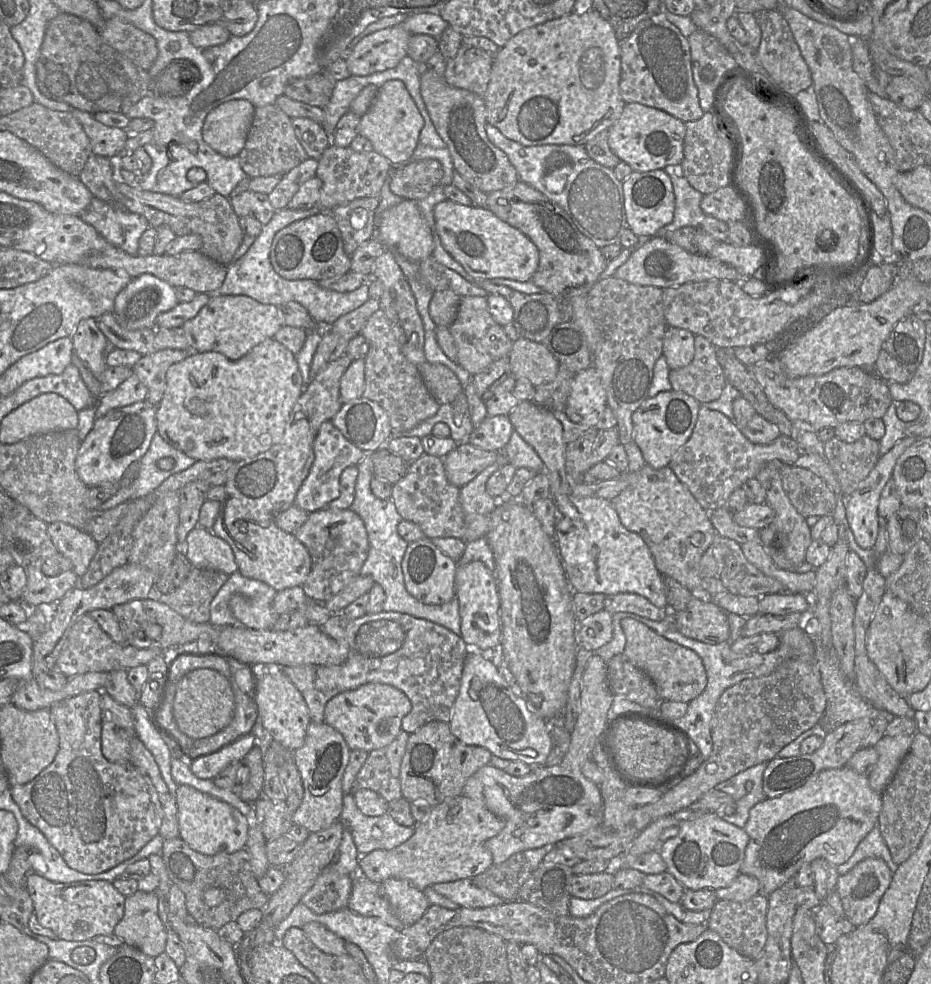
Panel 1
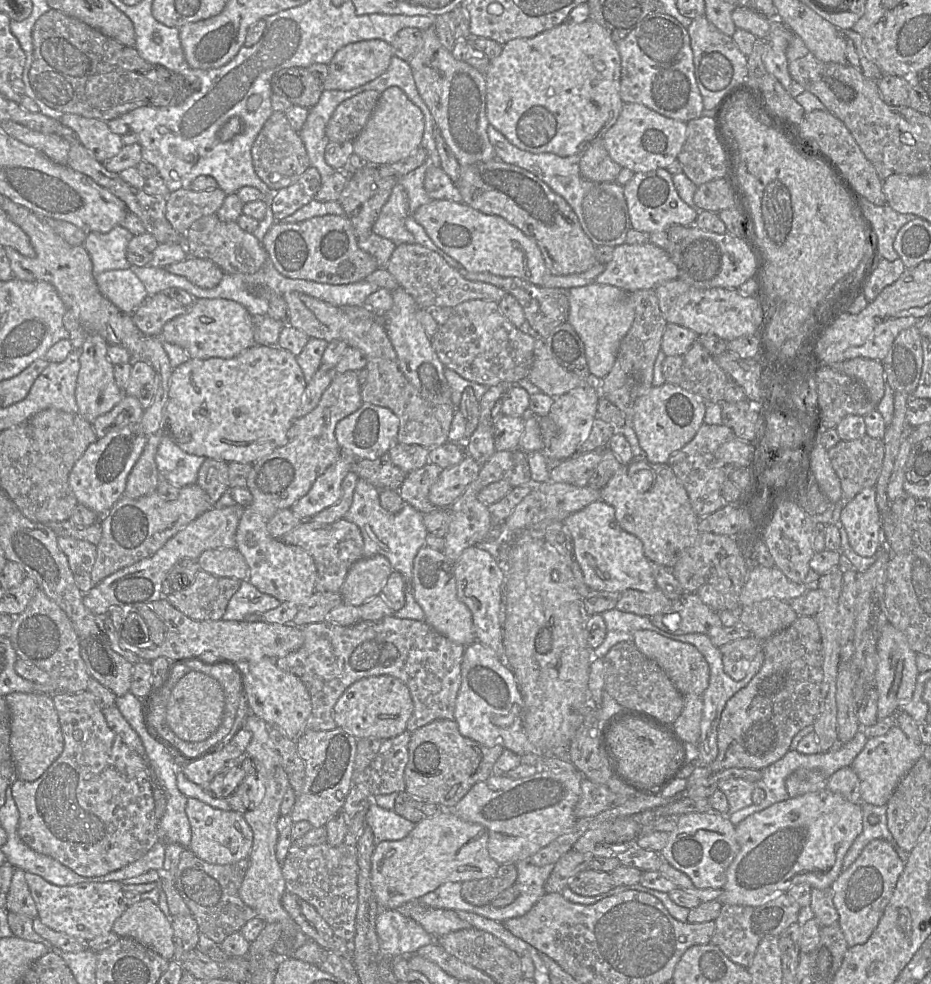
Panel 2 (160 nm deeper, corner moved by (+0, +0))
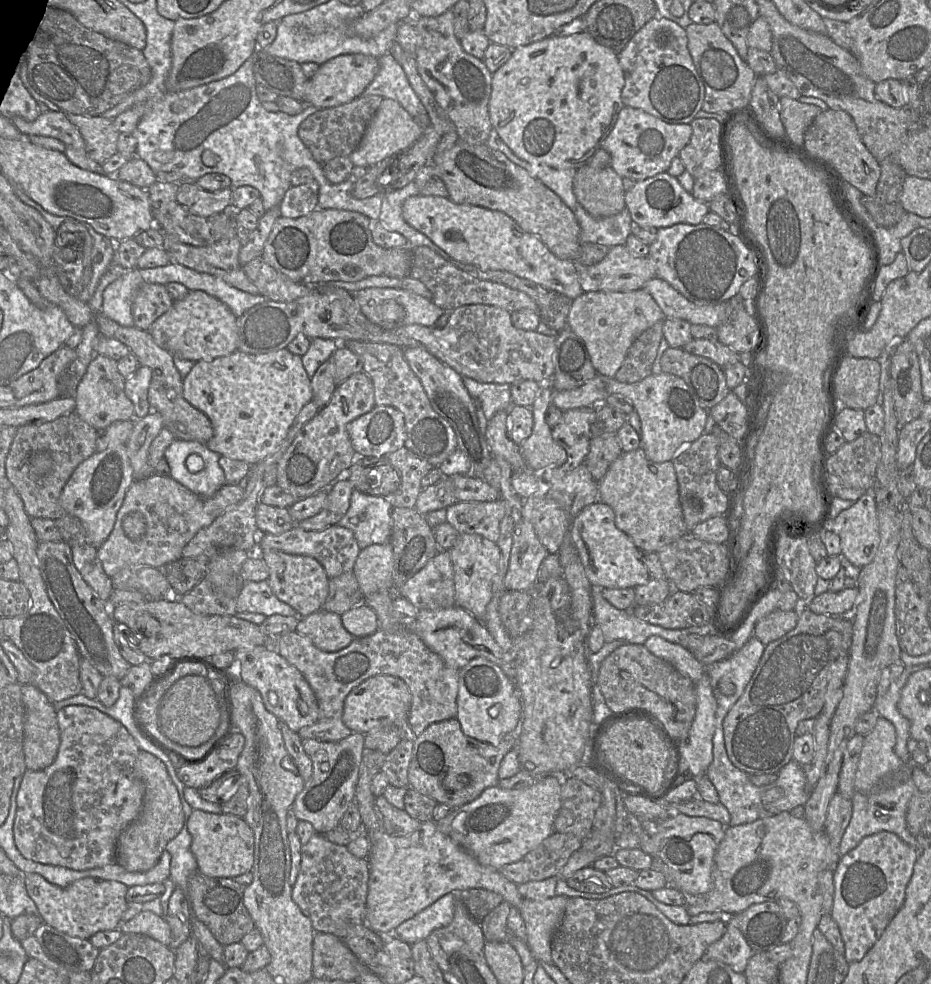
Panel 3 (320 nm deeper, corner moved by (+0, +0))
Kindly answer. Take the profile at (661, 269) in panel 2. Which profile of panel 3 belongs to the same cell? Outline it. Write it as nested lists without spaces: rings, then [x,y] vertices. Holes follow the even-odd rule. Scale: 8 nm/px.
[[[624,245],[613,246],[598,263],[579,267],[579,282],[584,292],[627,292],[642,289],[647,281],[656,276],[653,262],[647,257],[632,255]]]

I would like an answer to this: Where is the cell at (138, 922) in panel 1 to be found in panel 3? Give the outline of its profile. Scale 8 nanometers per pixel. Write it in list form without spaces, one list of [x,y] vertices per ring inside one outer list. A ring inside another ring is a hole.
[[[142,910],[131,920],[121,923],[118,929],[123,934],[142,934],[149,936],[169,947],[171,942],[170,927],[164,916]]]

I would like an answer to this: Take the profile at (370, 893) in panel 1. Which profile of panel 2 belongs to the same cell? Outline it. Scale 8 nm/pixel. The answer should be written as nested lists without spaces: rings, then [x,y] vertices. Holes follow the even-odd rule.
[[[406,904],[398,910],[419,923],[433,937],[472,927],[468,922],[462,920],[455,910],[414,904]]]

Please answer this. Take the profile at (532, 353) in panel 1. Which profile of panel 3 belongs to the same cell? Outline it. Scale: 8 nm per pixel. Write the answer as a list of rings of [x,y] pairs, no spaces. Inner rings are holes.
[[[662,372],[630,384],[612,378],[606,382],[606,391],[608,394],[620,394],[632,403],[641,423],[641,448],[655,463],[671,461],[683,447],[704,432],[709,410],[699,405],[687,384],[678,376]]]

